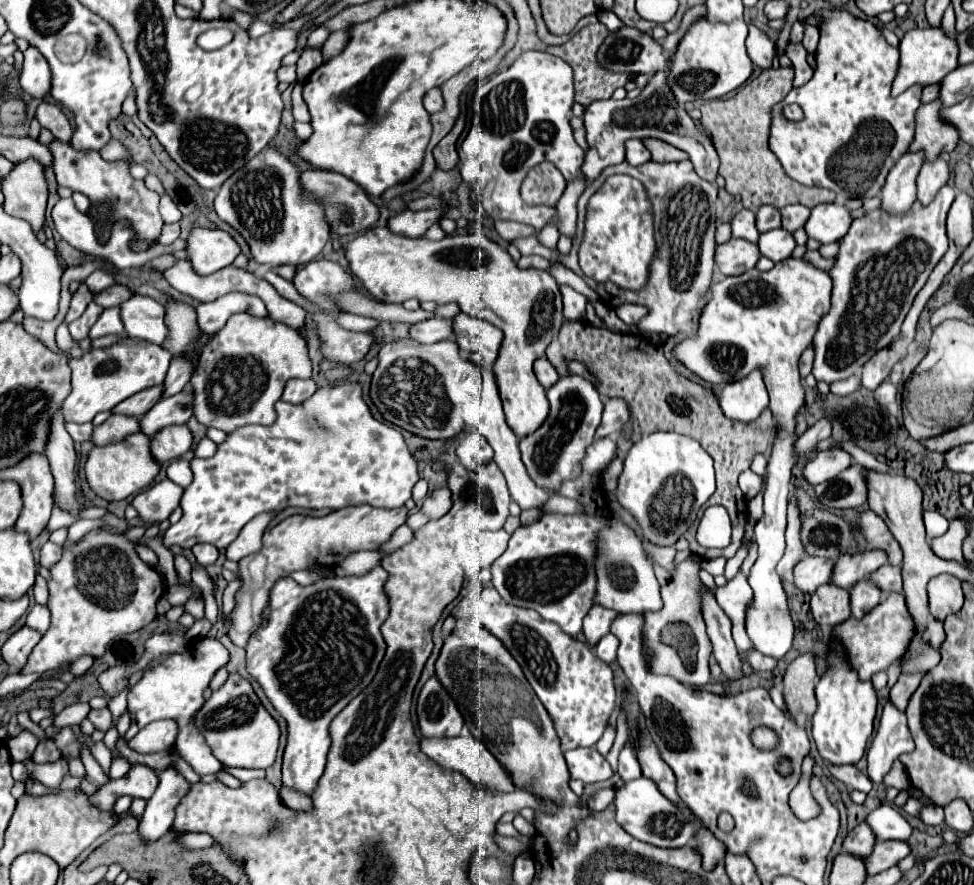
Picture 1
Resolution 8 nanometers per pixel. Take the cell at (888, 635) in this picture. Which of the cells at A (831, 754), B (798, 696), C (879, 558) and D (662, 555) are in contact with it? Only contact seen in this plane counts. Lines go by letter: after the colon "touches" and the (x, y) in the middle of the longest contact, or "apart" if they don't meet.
A: touches (846, 661)
B: touches (815, 663)
C: apart
D: apart

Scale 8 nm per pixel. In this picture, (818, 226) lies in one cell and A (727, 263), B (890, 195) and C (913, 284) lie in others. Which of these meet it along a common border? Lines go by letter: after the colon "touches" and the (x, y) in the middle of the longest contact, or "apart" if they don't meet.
A: apart
B: apart
C: touches (847, 231)

